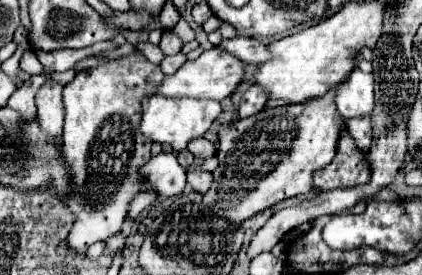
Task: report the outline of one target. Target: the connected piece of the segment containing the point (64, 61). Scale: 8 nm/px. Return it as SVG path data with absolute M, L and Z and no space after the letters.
M98 42L98 44L92 44L88 48L80 48L80 50L54 50L54 52L40 52L40 50L34 50L38 60L42 62L42 66L50 72L66 72L70 68L74 68L76 62L84 60L84 58L90 58L90 56L96 56L100 52L108 52L108 50L116 50L118 44L114 42Z

